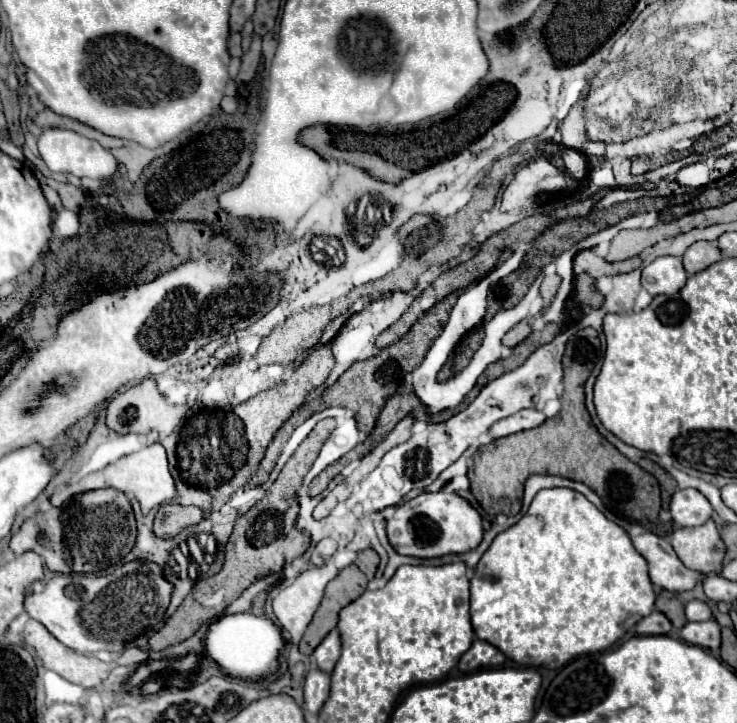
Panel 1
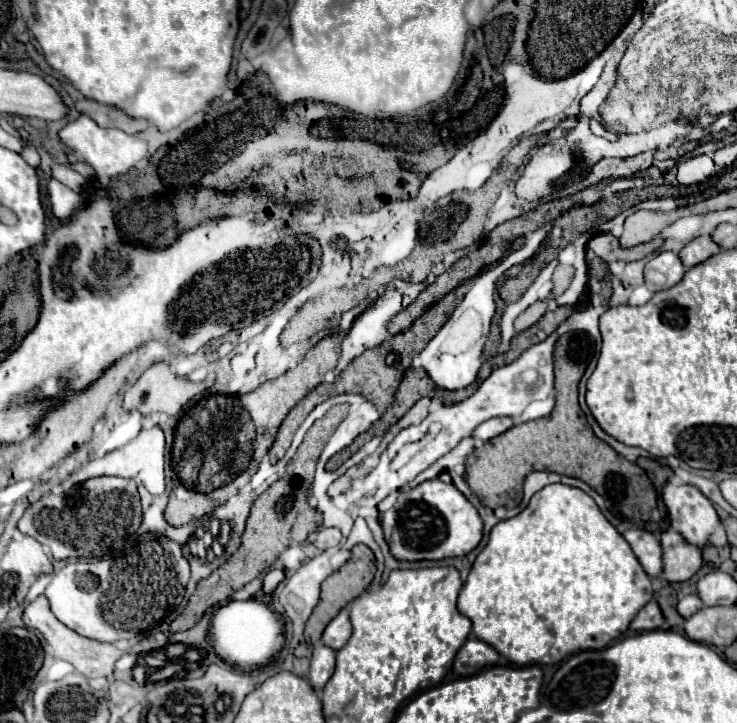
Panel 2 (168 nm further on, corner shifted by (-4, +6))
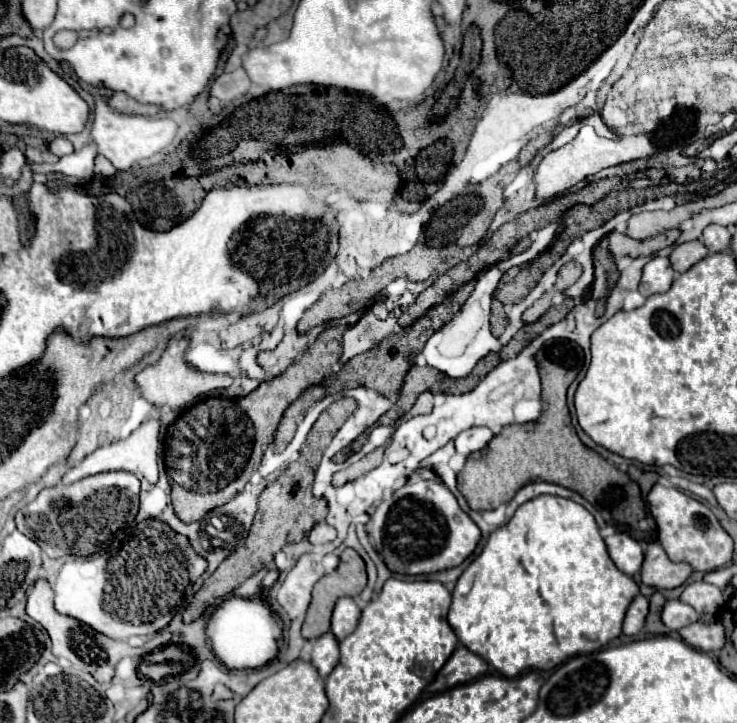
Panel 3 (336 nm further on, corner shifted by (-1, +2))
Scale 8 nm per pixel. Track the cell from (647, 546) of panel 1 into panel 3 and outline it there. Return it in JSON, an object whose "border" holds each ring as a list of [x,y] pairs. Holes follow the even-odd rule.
{"border":[[[616,529],[614,536],[606,538],[606,546],[608,546],[610,558],[624,574],[634,576],[640,572],[644,562],[644,550],[638,541]]]}

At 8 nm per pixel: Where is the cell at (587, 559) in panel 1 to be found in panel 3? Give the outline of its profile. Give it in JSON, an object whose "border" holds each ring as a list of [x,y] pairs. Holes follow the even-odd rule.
{"border":[[[542,494],[536,496],[528,502],[524,502],[516,514],[510,518],[510,522],[506,526],[500,526],[498,530],[494,530],[482,550],[482,554],[462,572],[462,576],[456,582],[456,588],[452,592],[452,606],[450,606],[450,614],[448,614],[448,624],[454,628],[458,640],[470,648],[474,654],[482,656],[488,664],[492,664],[500,674],[504,676],[518,676],[526,670],[554,670],[556,666],[564,664],[568,658],[576,656],[576,654],[586,654],[586,652],[596,652],[598,648],[602,648],[604,644],[608,644],[610,640],[614,640],[620,632],[622,632],[622,622],[626,616],[628,606],[632,604],[632,600],[640,594],[638,584],[634,582],[632,576],[626,576],[624,572],[620,572],[616,568],[616,564],[610,560],[608,548],[604,538],[600,536],[600,528],[594,520],[594,516],[580,506],[578,502],[570,500],[570,498],[560,498],[560,496],[550,496],[550,494]]]}

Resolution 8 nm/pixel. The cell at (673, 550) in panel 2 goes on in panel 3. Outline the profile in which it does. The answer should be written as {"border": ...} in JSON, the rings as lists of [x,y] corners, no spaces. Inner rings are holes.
{"border":[[[650,542],[642,564],[642,582],[656,588],[682,586],[692,574],[692,566],[686,562],[672,562],[660,542]]]}

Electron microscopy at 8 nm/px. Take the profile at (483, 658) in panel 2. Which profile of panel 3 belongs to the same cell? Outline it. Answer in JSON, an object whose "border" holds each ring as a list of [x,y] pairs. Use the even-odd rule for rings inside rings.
{"border":[[[458,646],[450,660],[442,666],[442,672],[438,672],[436,680],[428,686],[430,692],[442,692],[446,688],[454,688],[458,684],[466,684],[470,680],[480,678],[486,674],[488,664],[478,654],[470,652],[466,646]]]}

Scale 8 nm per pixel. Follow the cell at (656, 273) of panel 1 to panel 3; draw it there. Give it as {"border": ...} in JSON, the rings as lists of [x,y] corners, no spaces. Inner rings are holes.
{"border":[[[656,256],[644,266],[642,282],[640,282],[640,294],[648,298],[648,296],[658,294],[658,292],[668,292],[674,278],[676,278],[676,272],[674,272],[670,260]]]}

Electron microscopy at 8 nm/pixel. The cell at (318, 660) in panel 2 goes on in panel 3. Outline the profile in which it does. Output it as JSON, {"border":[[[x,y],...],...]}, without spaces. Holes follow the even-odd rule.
{"border":[[[332,632],[322,634],[320,638],[314,640],[314,650],[312,650],[312,666],[318,670],[322,678],[326,678],[334,666],[338,664],[338,642],[334,640]]]}

